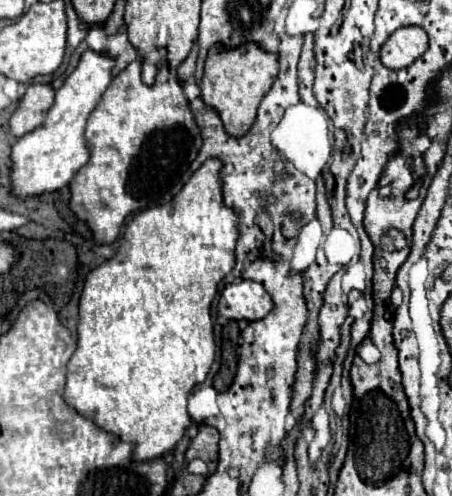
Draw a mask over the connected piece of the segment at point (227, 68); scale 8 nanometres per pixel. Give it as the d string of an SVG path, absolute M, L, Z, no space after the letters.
M245 42L235 48L215 44L205 60L201 98L205 100L205 104L213 106L221 114L225 130L231 136L243 136L255 122L259 102L271 90L271 84L277 78L277 74L279 74L279 56L275 52L263 50L257 42Z

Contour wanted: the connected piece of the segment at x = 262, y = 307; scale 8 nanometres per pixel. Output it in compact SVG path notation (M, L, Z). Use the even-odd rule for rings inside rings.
M259 282L227 284L219 298L219 316L229 320L261 320L273 310L273 300Z

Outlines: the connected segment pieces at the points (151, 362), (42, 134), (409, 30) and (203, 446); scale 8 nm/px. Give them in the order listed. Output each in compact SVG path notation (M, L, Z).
M209 158L203 162L203 166L191 176L191 180L181 188L181 192L169 202L161 206L147 208L139 214L135 214L123 234L121 246L115 252L113 258L99 264L95 270L91 270L85 278L83 294L79 300L79 326L77 326L77 350L73 352L69 364L67 364L67 386L65 386L65 402L73 406L79 414L91 418L97 426L101 426L107 432L117 434L125 442L135 444L135 456L137 460L149 460L159 458L175 448L175 444L183 438L183 432L191 424L191 418L187 414L187 398L193 386L201 384L215 360L215 334L213 334L213 322L211 322L211 302L217 294L219 282L231 274L235 268L235 246L239 238L239 214L235 208L227 206L223 202L223 178L221 178L223 162L219 158Z
M87 50L83 52L75 72L55 92L55 102L47 112L45 122L33 132L25 134L13 144L13 192L17 196L55 192L67 186L83 164L91 158L91 150L85 138L85 124L107 86L113 82L115 58L107 52Z
M405 26L395 30L381 46L381 62L391 70L411 66L429 48L429 38L419 26Z
M201 424L197 436L191 440L191 446L189 446L185 458L187 460L201 458L203 462L207 462L209 474L213 474L213 470L217 468L217 462L219 462L219 432L217 432L217 428Z

